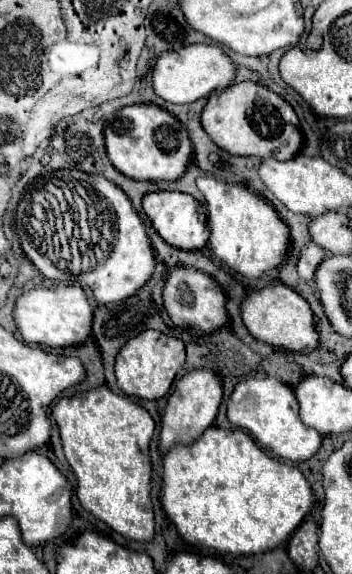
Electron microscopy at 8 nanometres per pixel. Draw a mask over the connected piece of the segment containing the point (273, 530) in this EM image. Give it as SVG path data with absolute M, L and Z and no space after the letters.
M209 426L193 444L177 444L163 454L163 496L161 506L173 520L179 536L203 548L229 554L259 554L279 546L305 520L313 504L313 490L305 476L287 464L267 456L243 430Z

